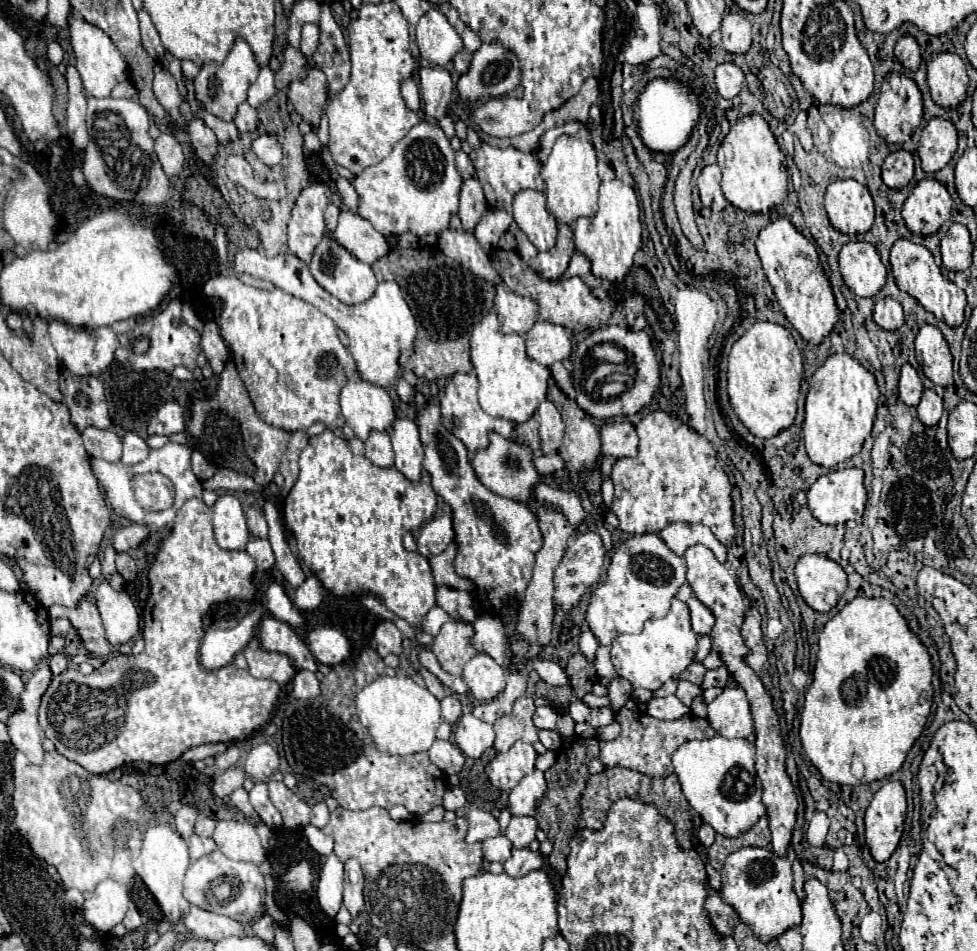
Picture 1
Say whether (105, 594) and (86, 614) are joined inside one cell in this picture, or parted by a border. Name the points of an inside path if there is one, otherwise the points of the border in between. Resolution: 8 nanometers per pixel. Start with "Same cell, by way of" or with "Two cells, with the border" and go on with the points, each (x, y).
Two cells, with the border (91, 598), (92, 600), (94, 600), (98, 612), (100, 613), (102, 626), (105, 630), (106, 640), (108, 640), (108, 642), (114, 647)

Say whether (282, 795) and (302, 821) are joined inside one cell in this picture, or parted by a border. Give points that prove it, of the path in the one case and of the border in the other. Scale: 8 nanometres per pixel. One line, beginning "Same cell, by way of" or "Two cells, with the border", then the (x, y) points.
Same cell, by way of (303, 814)

